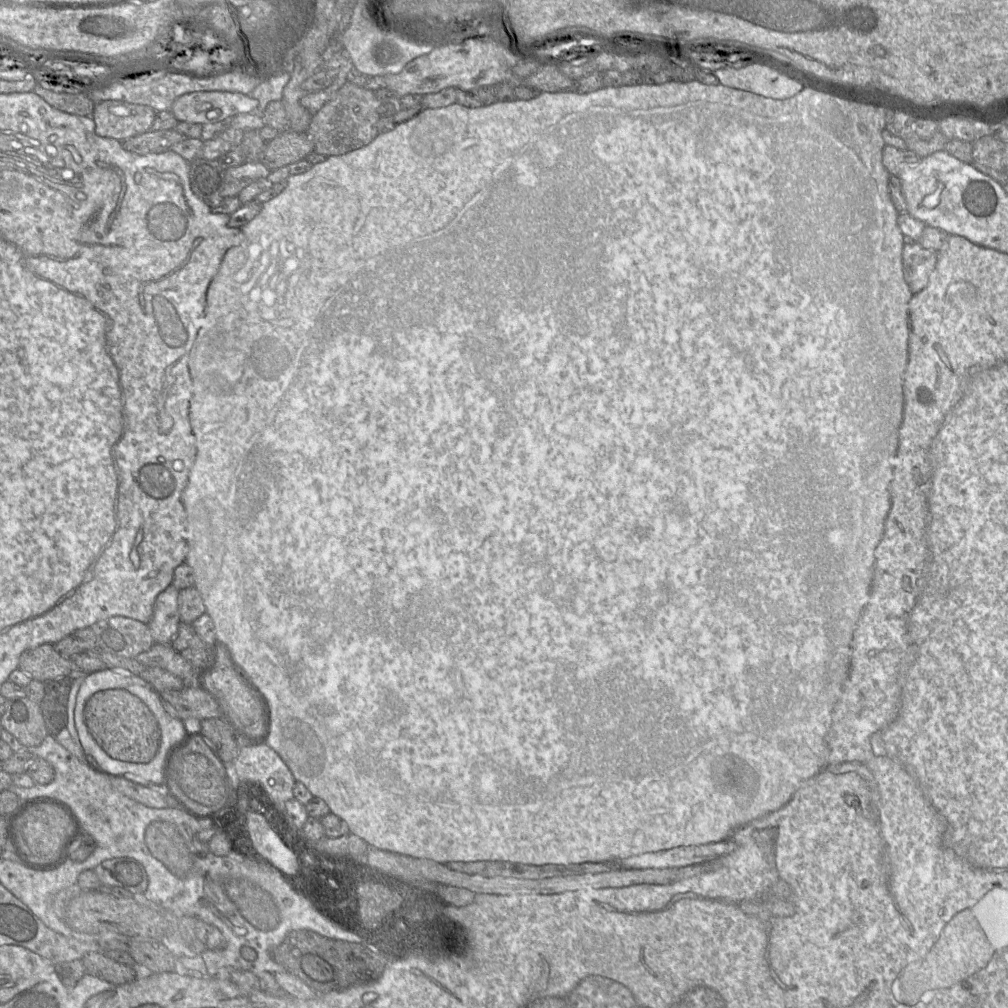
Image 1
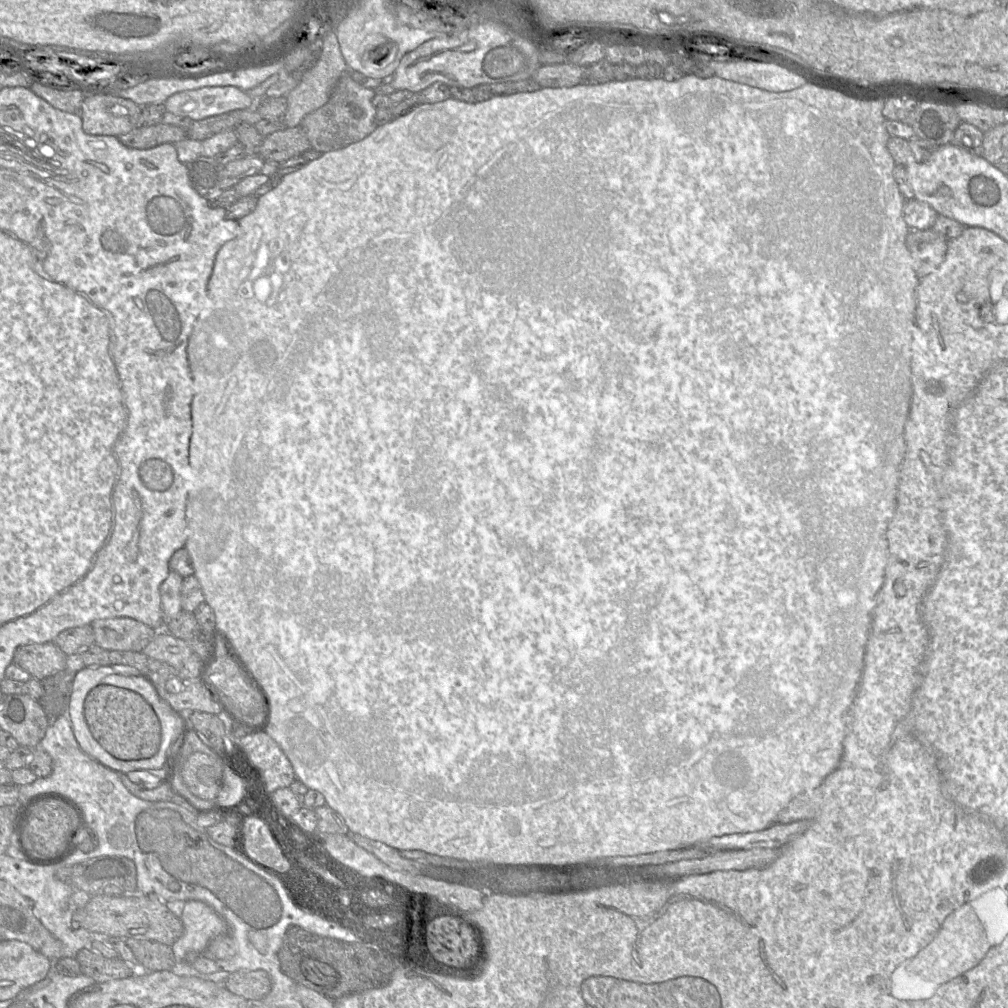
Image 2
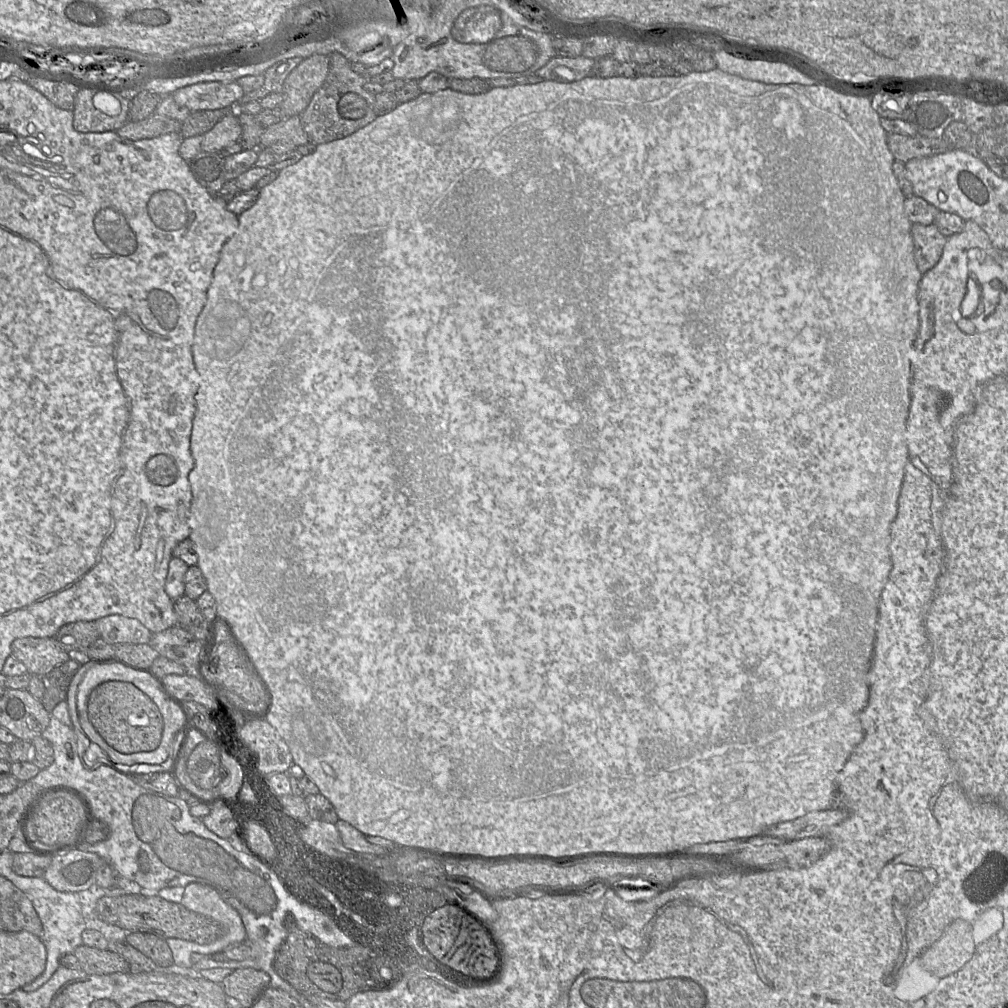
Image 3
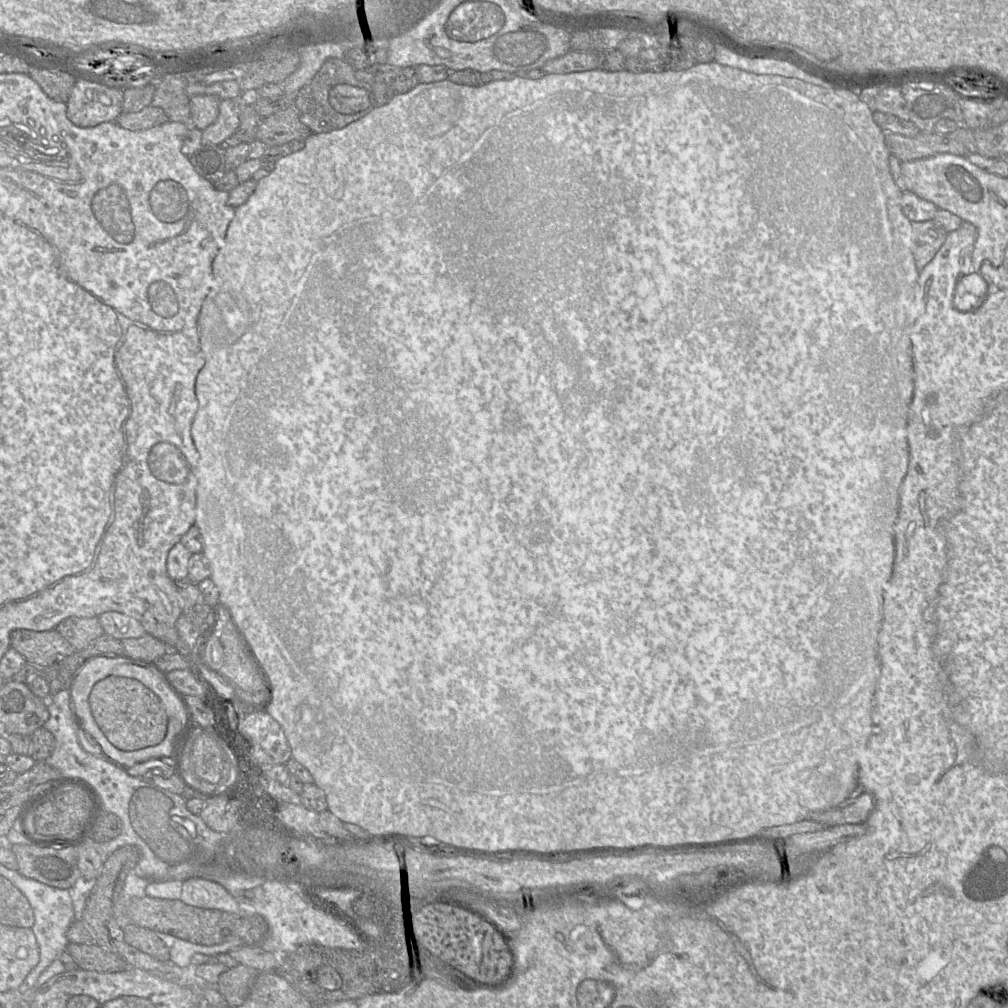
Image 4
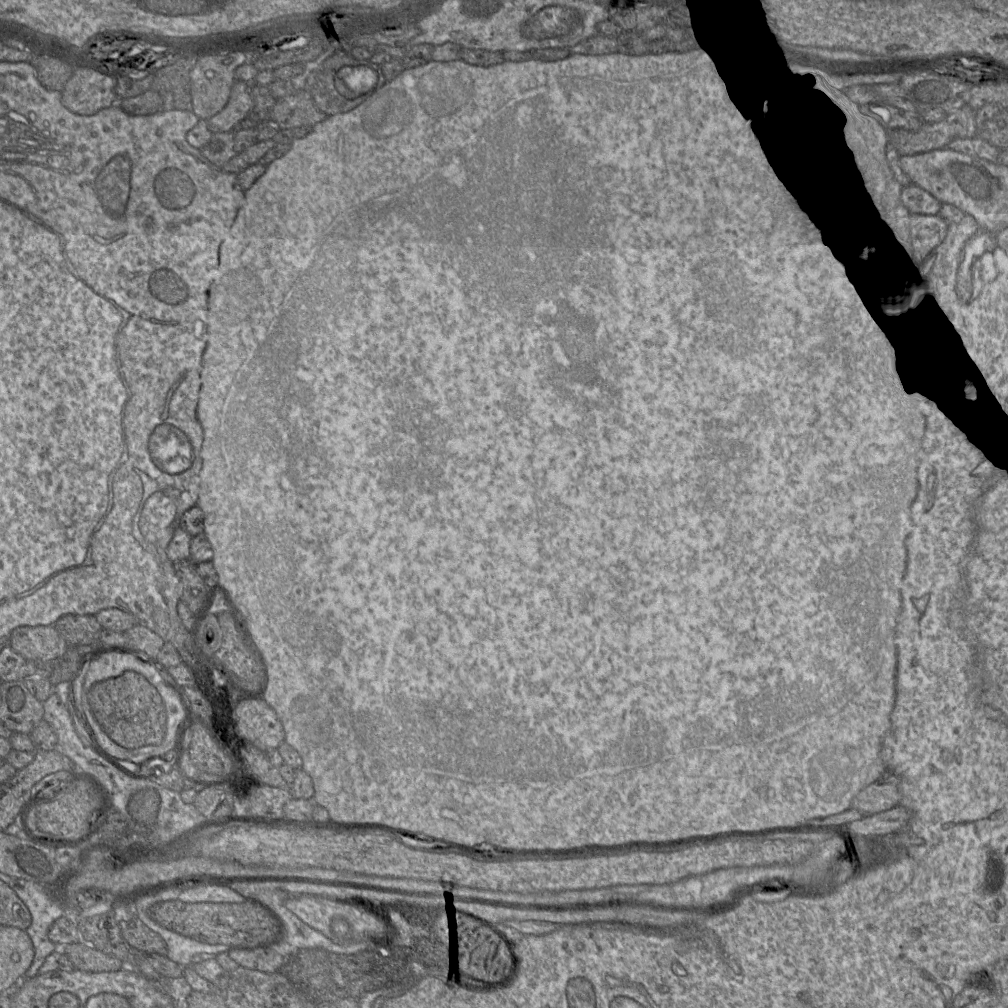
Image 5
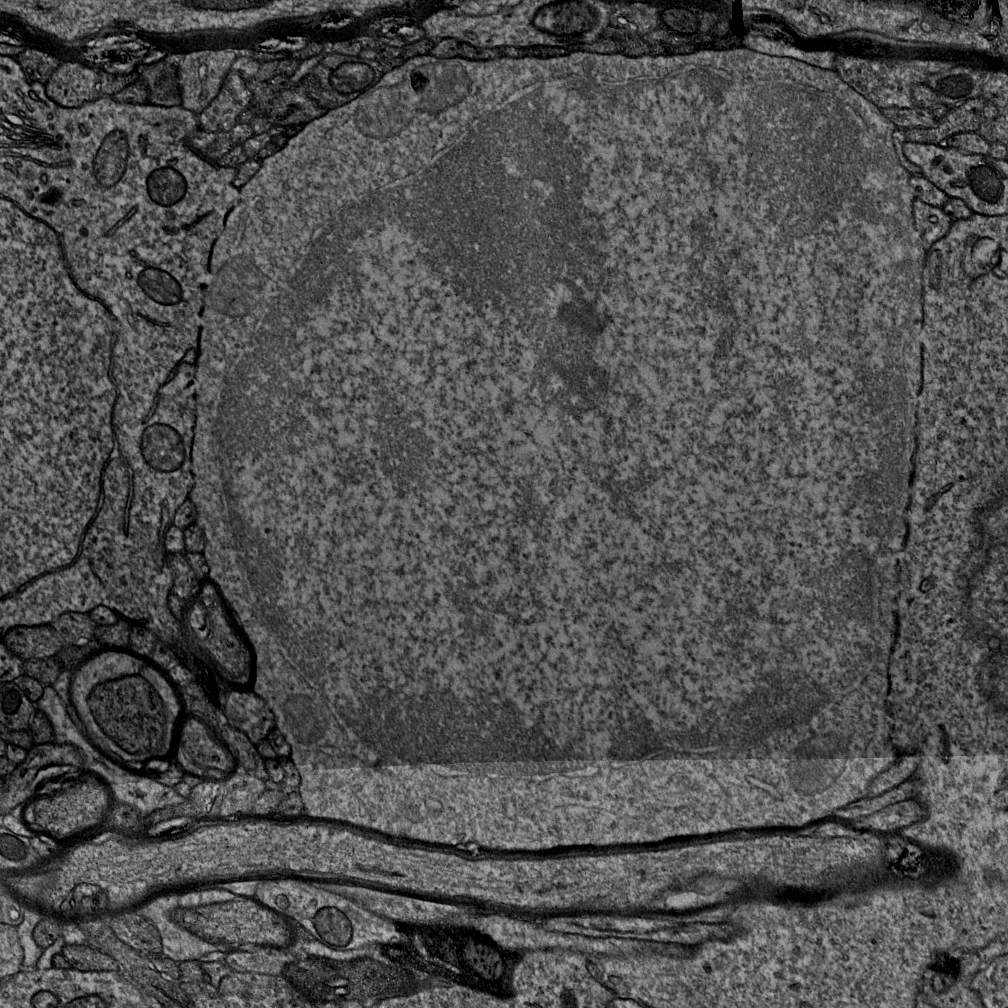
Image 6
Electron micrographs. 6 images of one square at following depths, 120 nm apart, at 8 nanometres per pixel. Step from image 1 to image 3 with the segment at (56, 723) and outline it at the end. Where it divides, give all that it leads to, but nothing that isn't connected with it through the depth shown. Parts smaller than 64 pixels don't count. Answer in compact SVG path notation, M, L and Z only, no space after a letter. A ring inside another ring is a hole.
M70 658L41 676L44 684L41 702L50 714L60 702L67 701L71 681L80 666L77 659Z

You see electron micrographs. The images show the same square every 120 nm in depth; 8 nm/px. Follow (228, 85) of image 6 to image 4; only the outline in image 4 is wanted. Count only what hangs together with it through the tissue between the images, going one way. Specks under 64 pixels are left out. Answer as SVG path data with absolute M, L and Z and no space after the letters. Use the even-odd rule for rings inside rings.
M224 99L214 123L202 132L203 145L224 145L236 133L241 123L242 104L239 100Z

